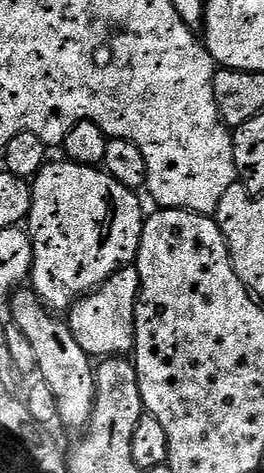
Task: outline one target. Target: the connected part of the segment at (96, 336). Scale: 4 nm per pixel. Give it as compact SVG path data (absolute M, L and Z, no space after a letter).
M133 265L115 271L102 285L75 302L69 312L73 341L92 357L123 357L135 349L135 310L139 300L139 274Z

